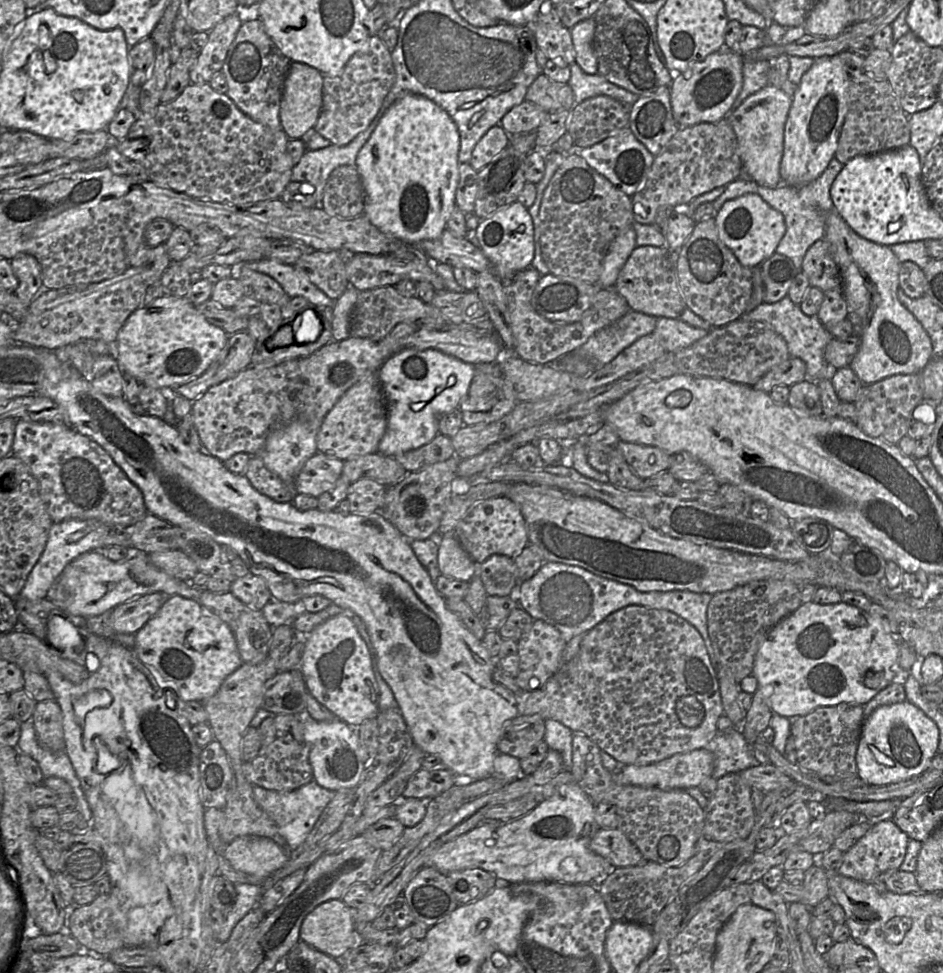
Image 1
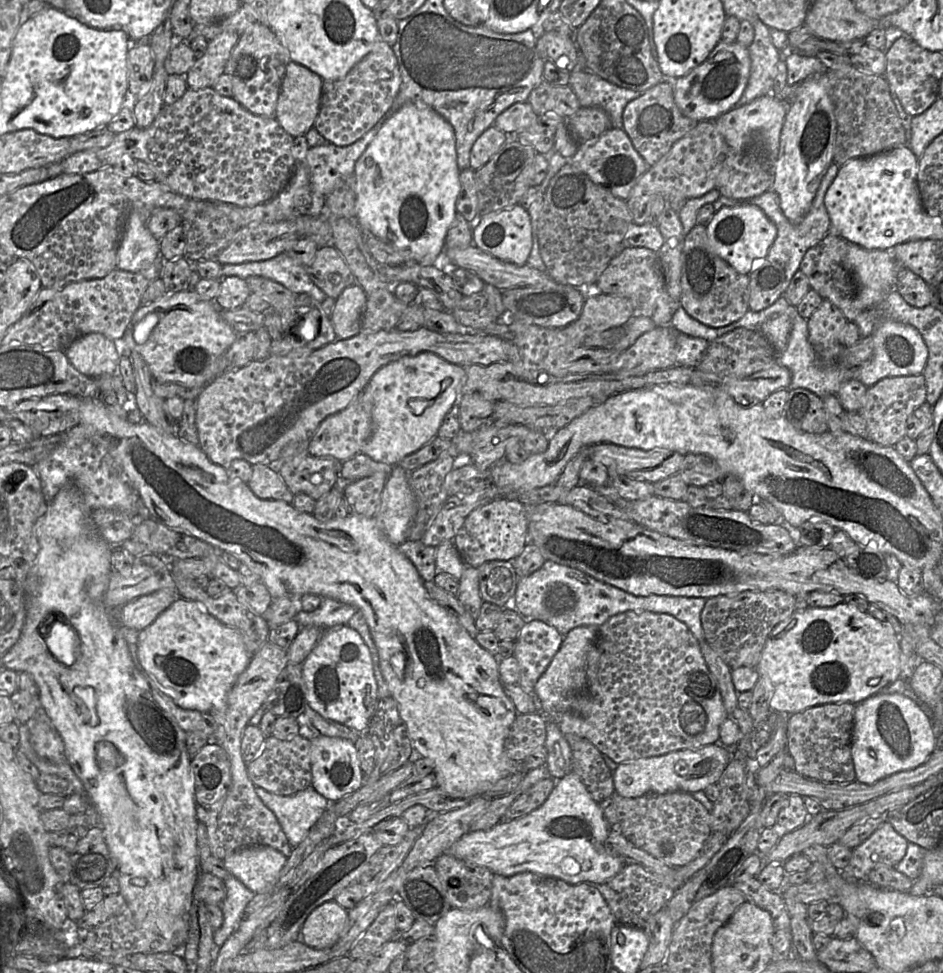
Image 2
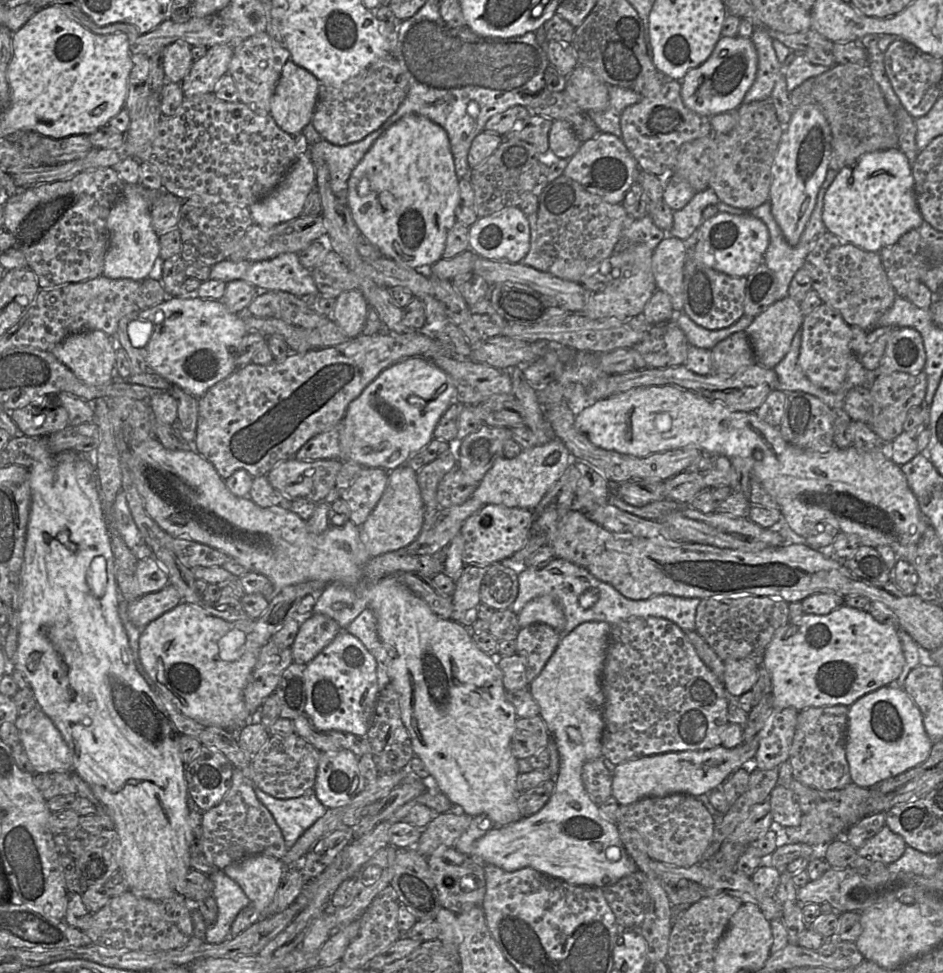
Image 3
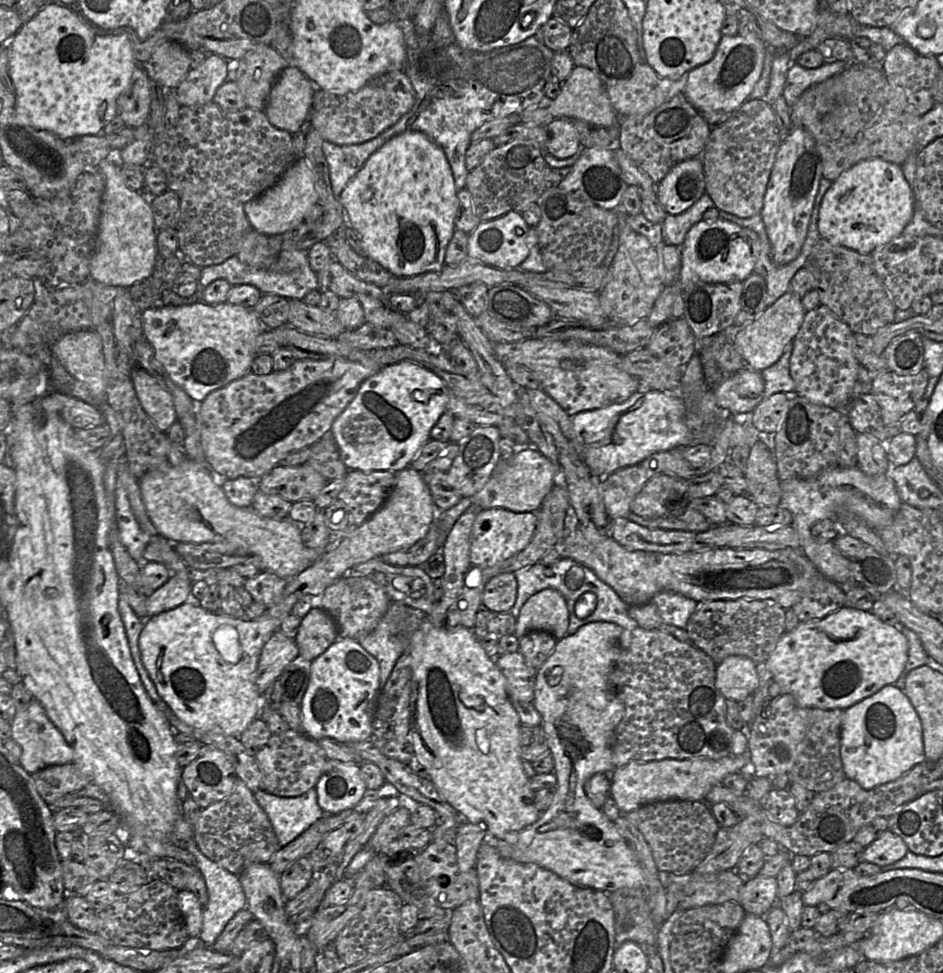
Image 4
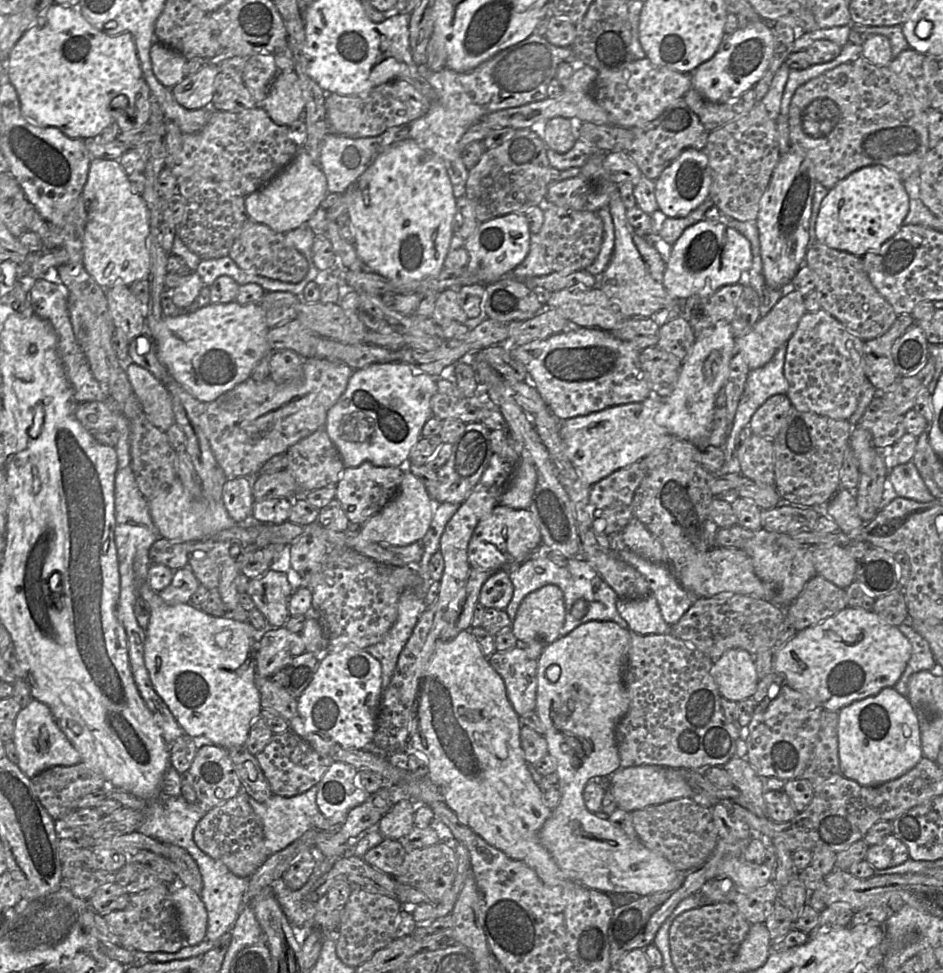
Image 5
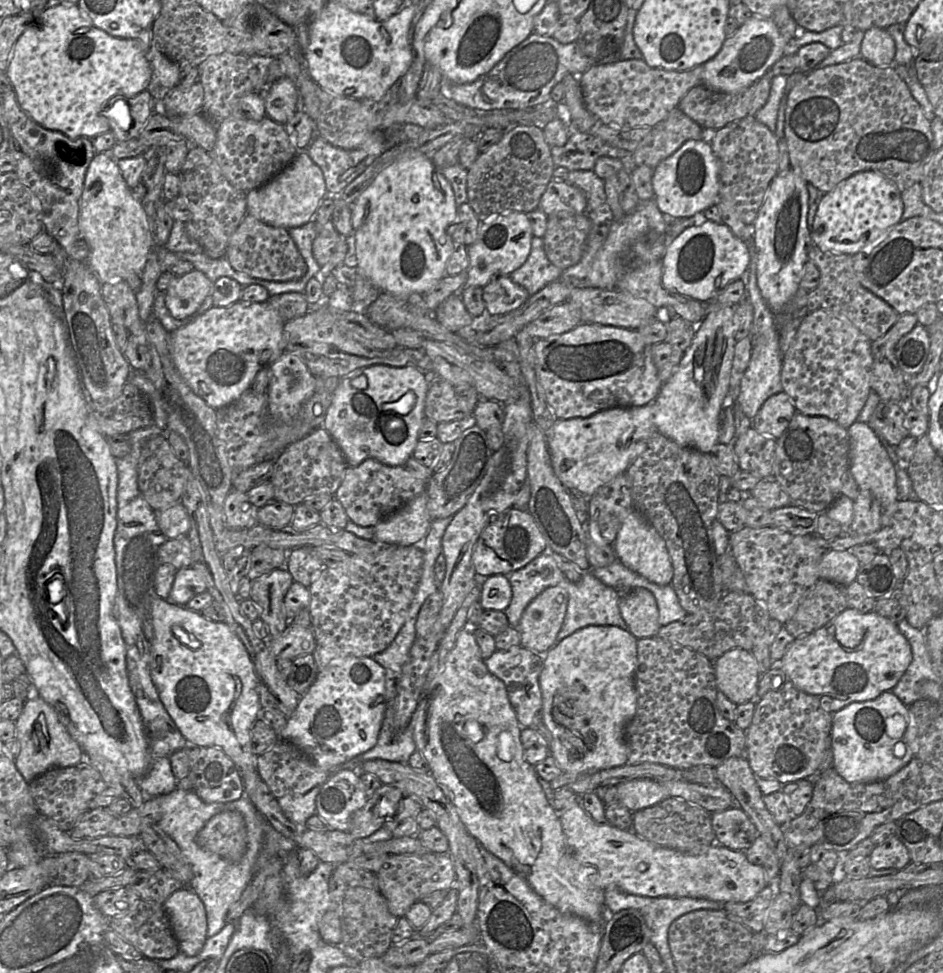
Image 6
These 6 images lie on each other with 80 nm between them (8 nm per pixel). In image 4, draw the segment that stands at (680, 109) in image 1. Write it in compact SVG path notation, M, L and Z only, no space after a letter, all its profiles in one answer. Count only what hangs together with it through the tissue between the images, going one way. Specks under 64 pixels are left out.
M753 31L746 36L722 35L713 58L690 70L684 93L699 111L734 113L747 99L758 82L767 45Z

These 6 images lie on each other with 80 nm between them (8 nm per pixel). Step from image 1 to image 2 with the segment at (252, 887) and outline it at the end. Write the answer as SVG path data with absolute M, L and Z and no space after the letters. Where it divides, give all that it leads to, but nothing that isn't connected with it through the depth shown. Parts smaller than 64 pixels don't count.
M231 876L224 881L226 897L221 903L223 923L220 928L214 931L214 943L220 947L237 930L244 918L244 910L247 904L253 899L255 893L247 888L242 882Z

